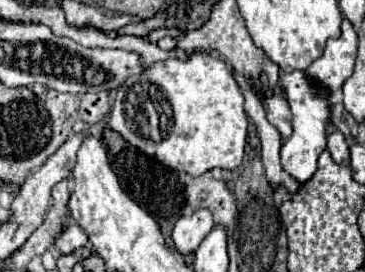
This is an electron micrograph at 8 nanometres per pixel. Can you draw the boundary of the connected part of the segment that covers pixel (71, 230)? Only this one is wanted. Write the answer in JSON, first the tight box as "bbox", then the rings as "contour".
{"bbox":[55,220,87,254],"contour":[[[71,220],[71,222],[65,226],[65,230],[57,236],[57,240],[55,240],[55,250],[59,250],[61,254],[71,254],[71,252],[75,252],[77,248],[81,248],[81,246],[85,246],[85,244],[87,244],[85,232],[79,228],[77,222]]]}

